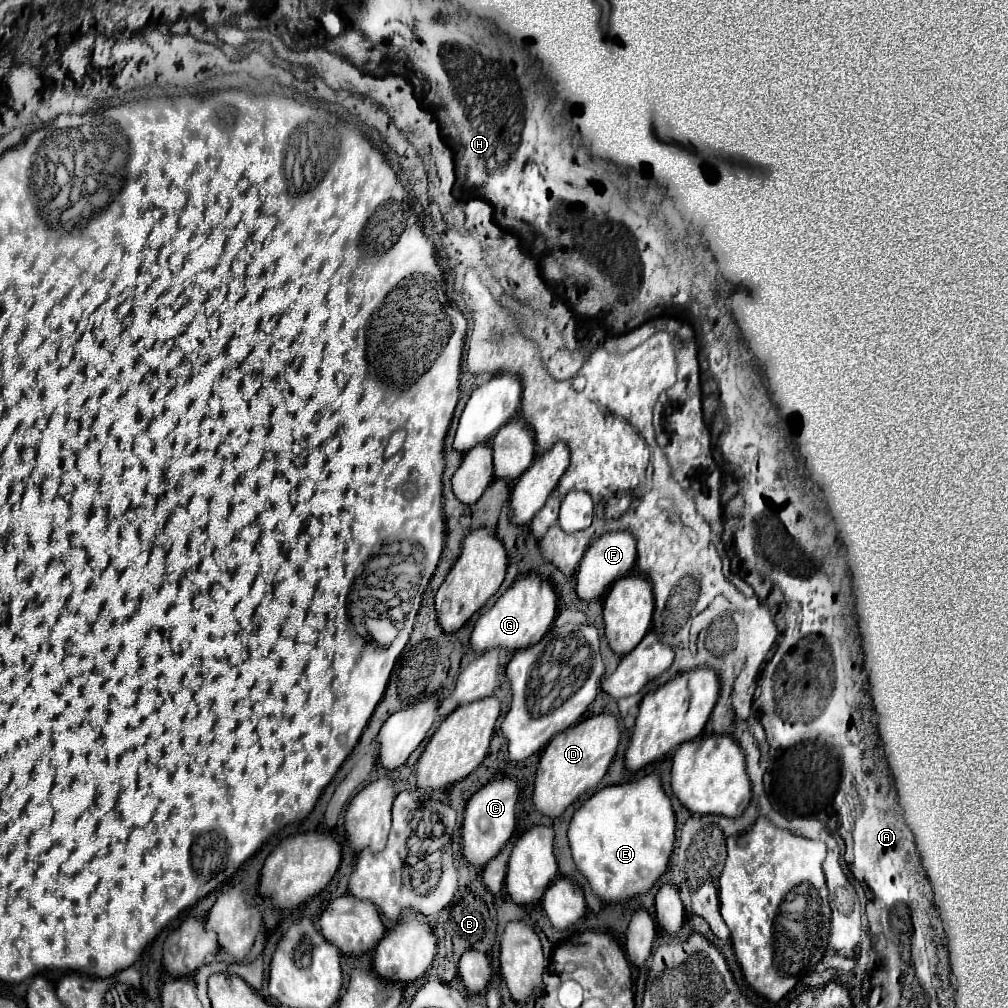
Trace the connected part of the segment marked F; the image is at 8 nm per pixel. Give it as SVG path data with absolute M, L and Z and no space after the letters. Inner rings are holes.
M618 530L618 532L606 532L600 538L596 538L590 548L586 550L578 570L576 570L576 592L582 600L598 600L602 598L610 584L626 574L632 572L636 564L636 538L628 530Z

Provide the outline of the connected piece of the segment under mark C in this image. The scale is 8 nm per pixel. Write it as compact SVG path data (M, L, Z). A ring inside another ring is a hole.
M498 778L482 786L466 804L464 824L462 824L462 852L466 860L482 868L492 860L510 840L516 828L516 802L518 802L518 780L516 778Z

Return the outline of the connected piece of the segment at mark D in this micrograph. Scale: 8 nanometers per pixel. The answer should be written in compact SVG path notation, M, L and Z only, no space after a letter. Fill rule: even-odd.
M594 714L570 730L556 734L546 746L534 782L532 800L538 812L548 816L560 816L580 794L596 788L606 774L620 742L620 726L612 714Z

